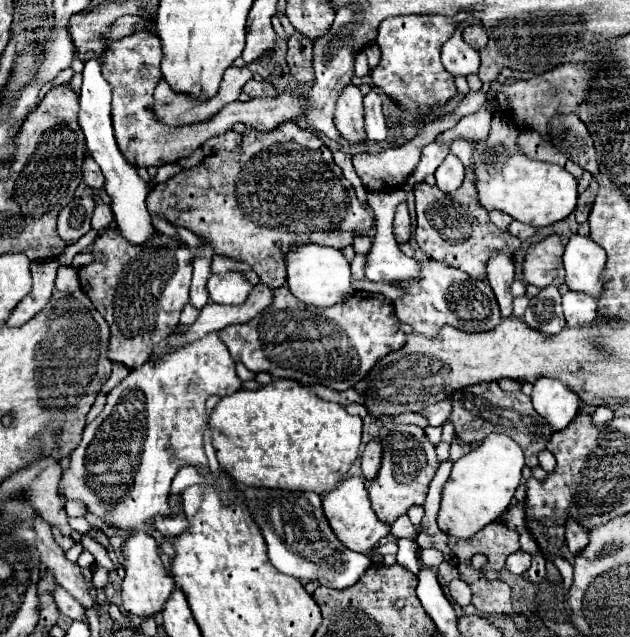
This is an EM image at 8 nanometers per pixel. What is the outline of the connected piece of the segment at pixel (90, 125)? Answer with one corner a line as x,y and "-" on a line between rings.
92,58
86,62
84,66
84,82
80,88
80,116
78,116
78,124
86,136
86,146
90,156
96,160
96,164
102,168
104,176
106,176
106,192
112,198
110,206
114,212
114,220
116,226
120,228
120,232
124,232
126,240
132,240
134,244
142,244
142,240
148,240
148,236
152,236
154,226
150,224
150,214
146,208
146,196
148,196
148,182
144,182
136,168
126,162
126,158
122,156
122,152
118,150
116,138
114,138
114,130
112,130
112,120
110,120
110,86
108,82
102,78
102,60
100,58

